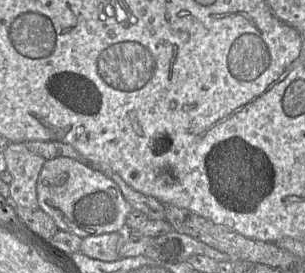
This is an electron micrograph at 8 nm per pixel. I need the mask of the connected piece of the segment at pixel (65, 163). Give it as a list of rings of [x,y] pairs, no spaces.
[[[69,157],[46,160],[37,180],[37,198],[39,208],[53,219],[59,230],[81,238],[121,232],[132,211],[112,179]]]

